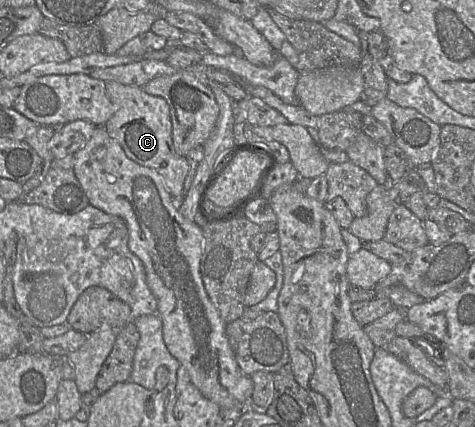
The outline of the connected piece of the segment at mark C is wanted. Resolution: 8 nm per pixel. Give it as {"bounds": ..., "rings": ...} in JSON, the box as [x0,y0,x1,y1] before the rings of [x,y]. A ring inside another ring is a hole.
{"bounds":[104,81,189,203],"rings":[[[114,81],[105,83],[107,96],[115,107],[113,116],[104,125],[108,135],[120,144],[131,160],[157,171],[177,203],[183,195],[189,163],[186,156],[181,156],[175,151],[168,103],[159,96],[147,94],[142,87],[124,85]]]}

